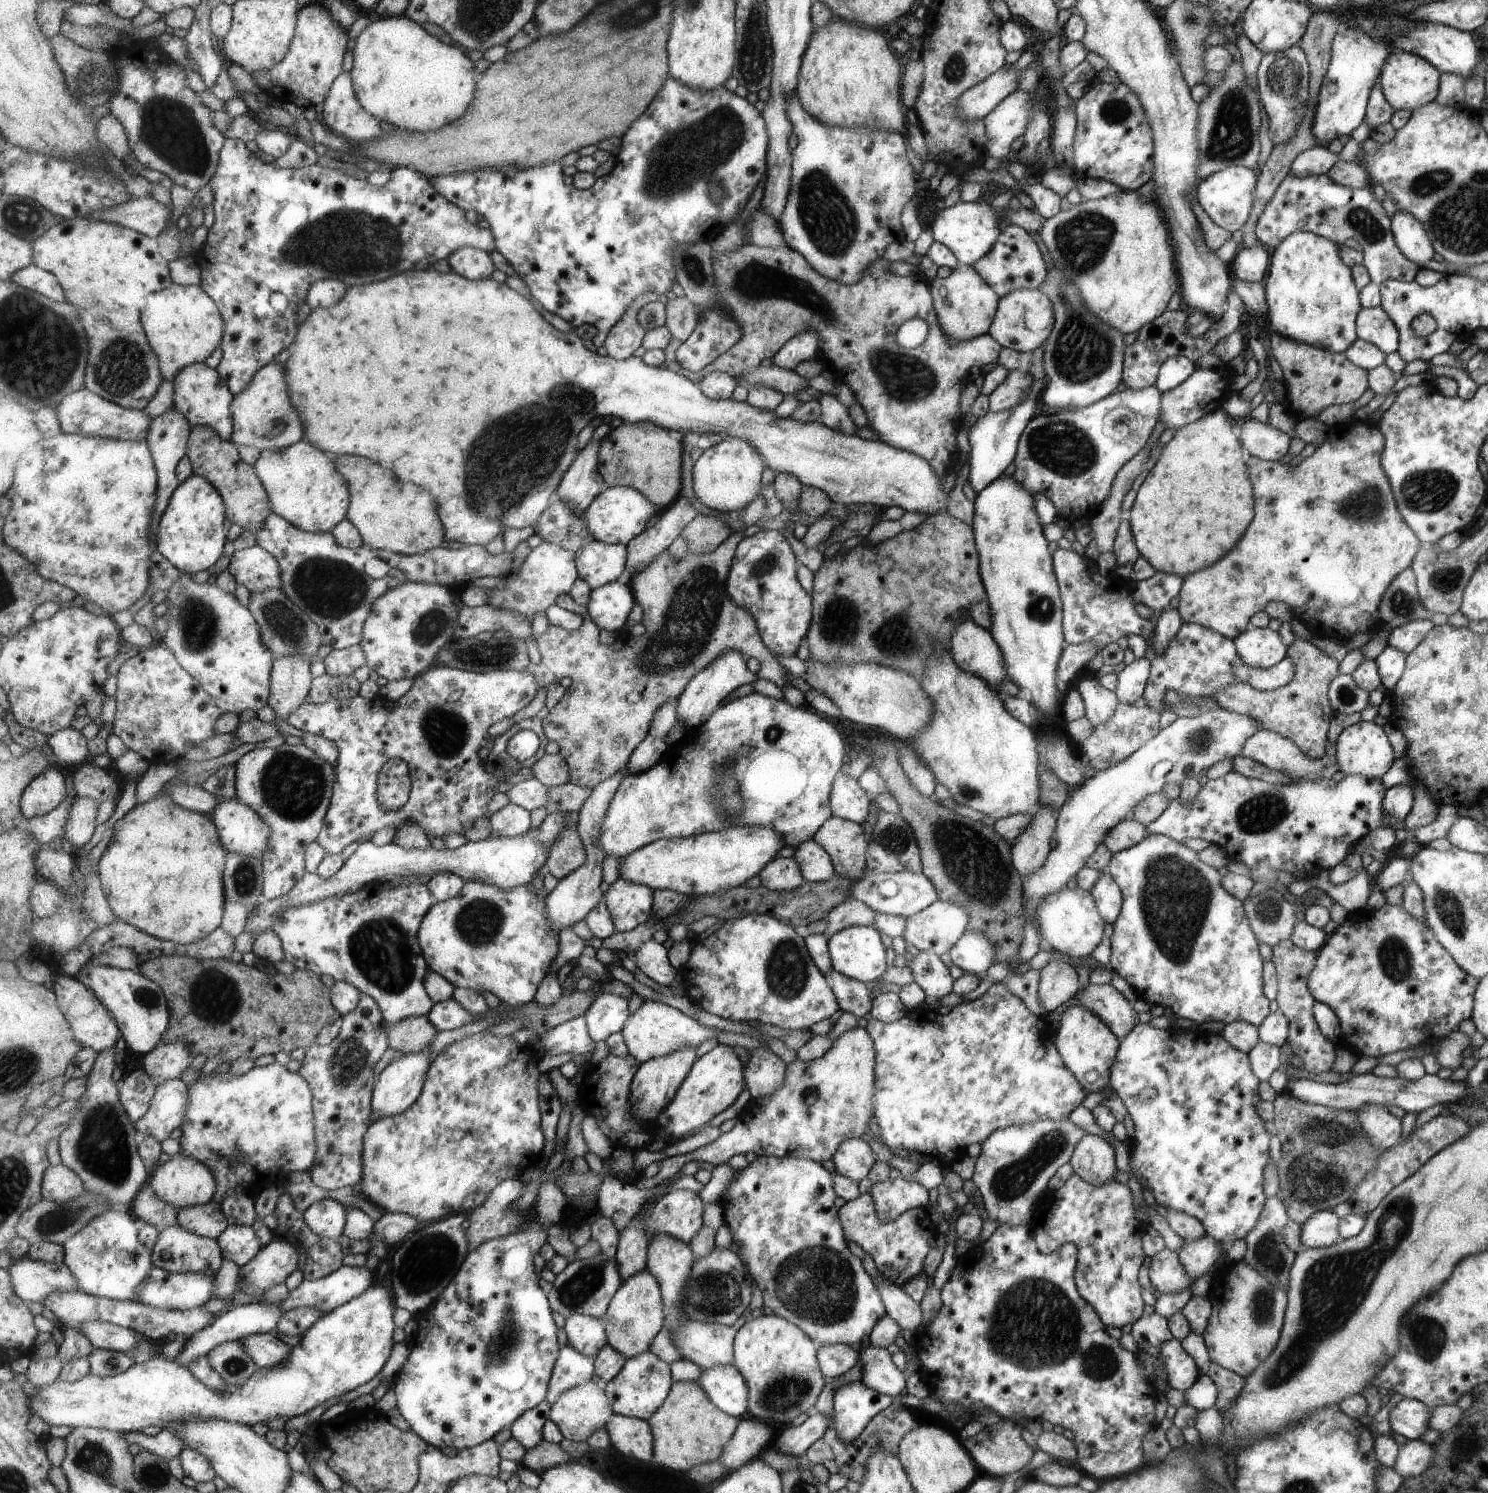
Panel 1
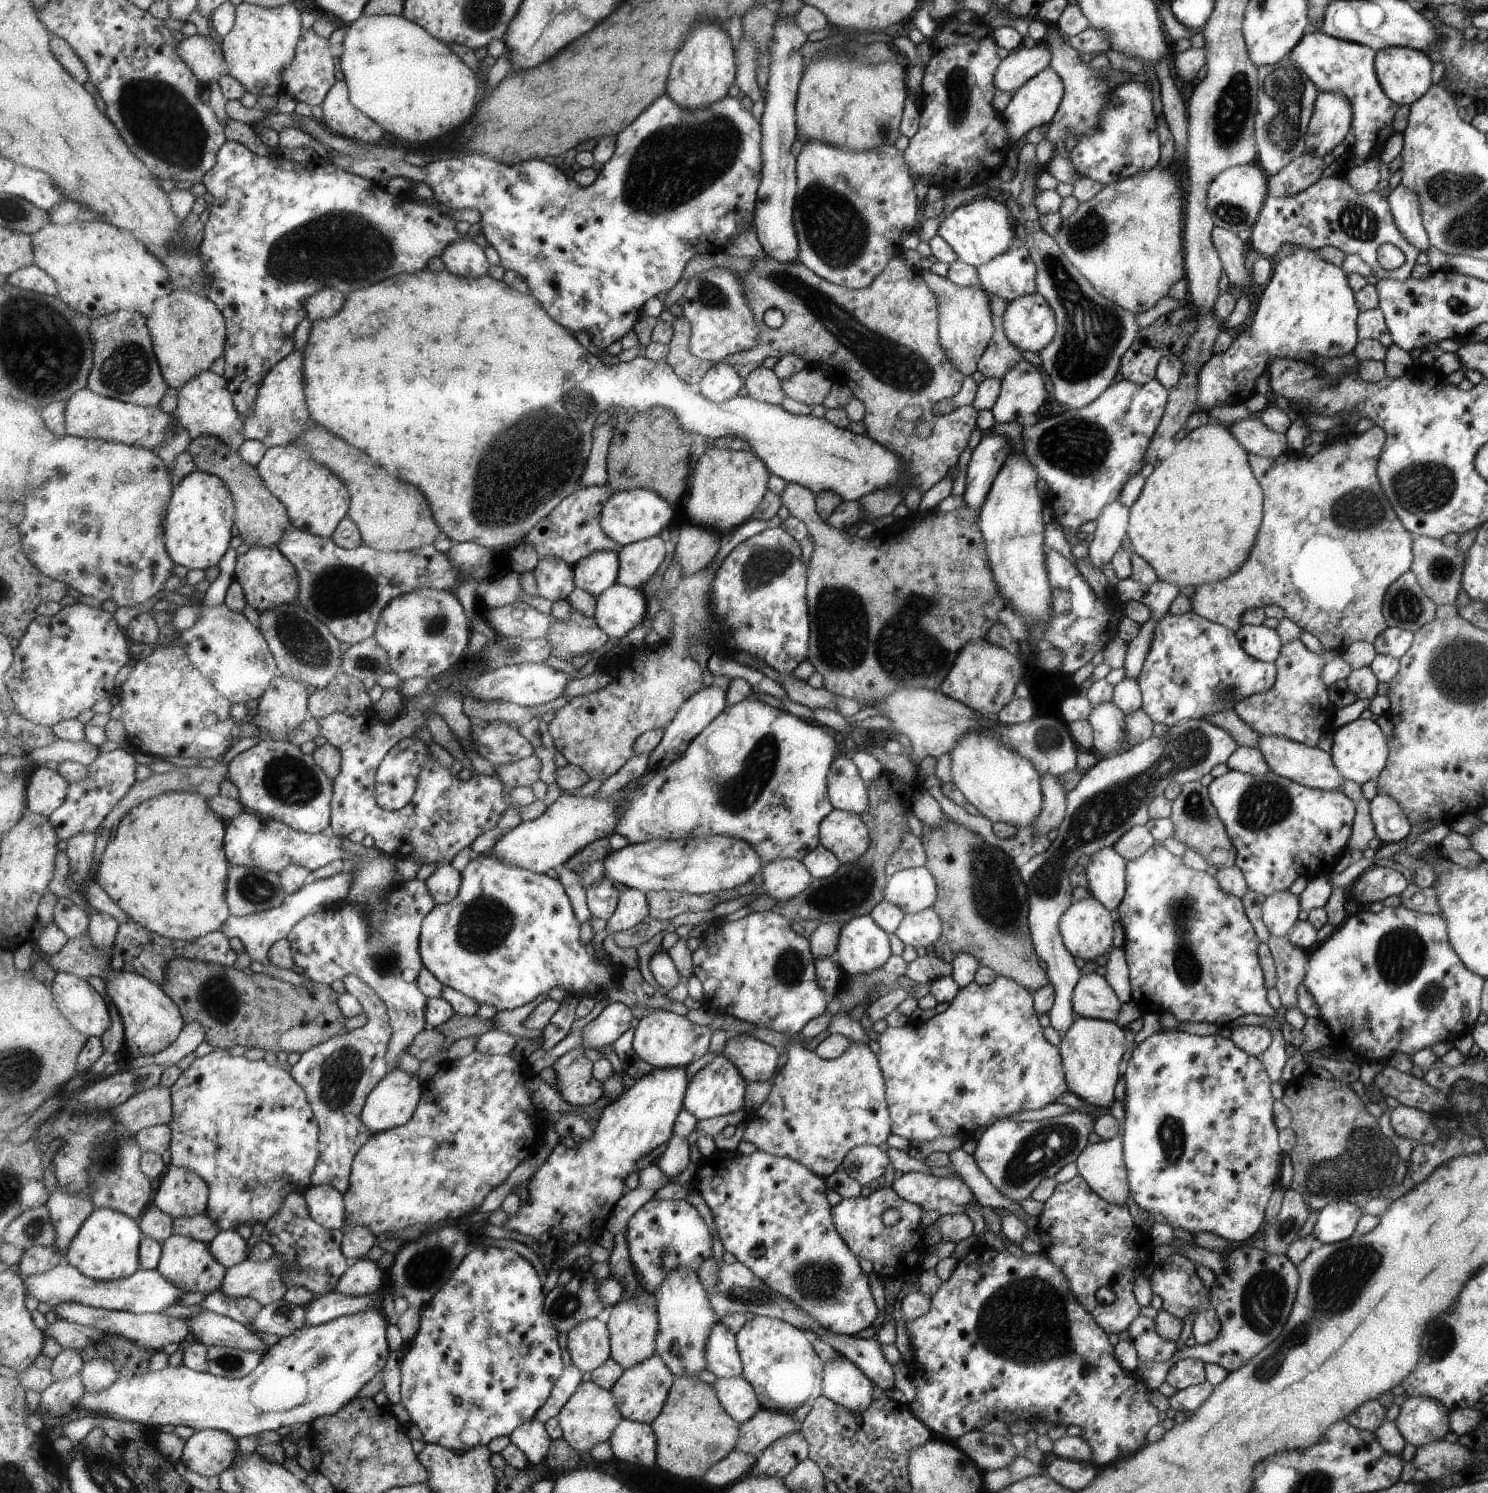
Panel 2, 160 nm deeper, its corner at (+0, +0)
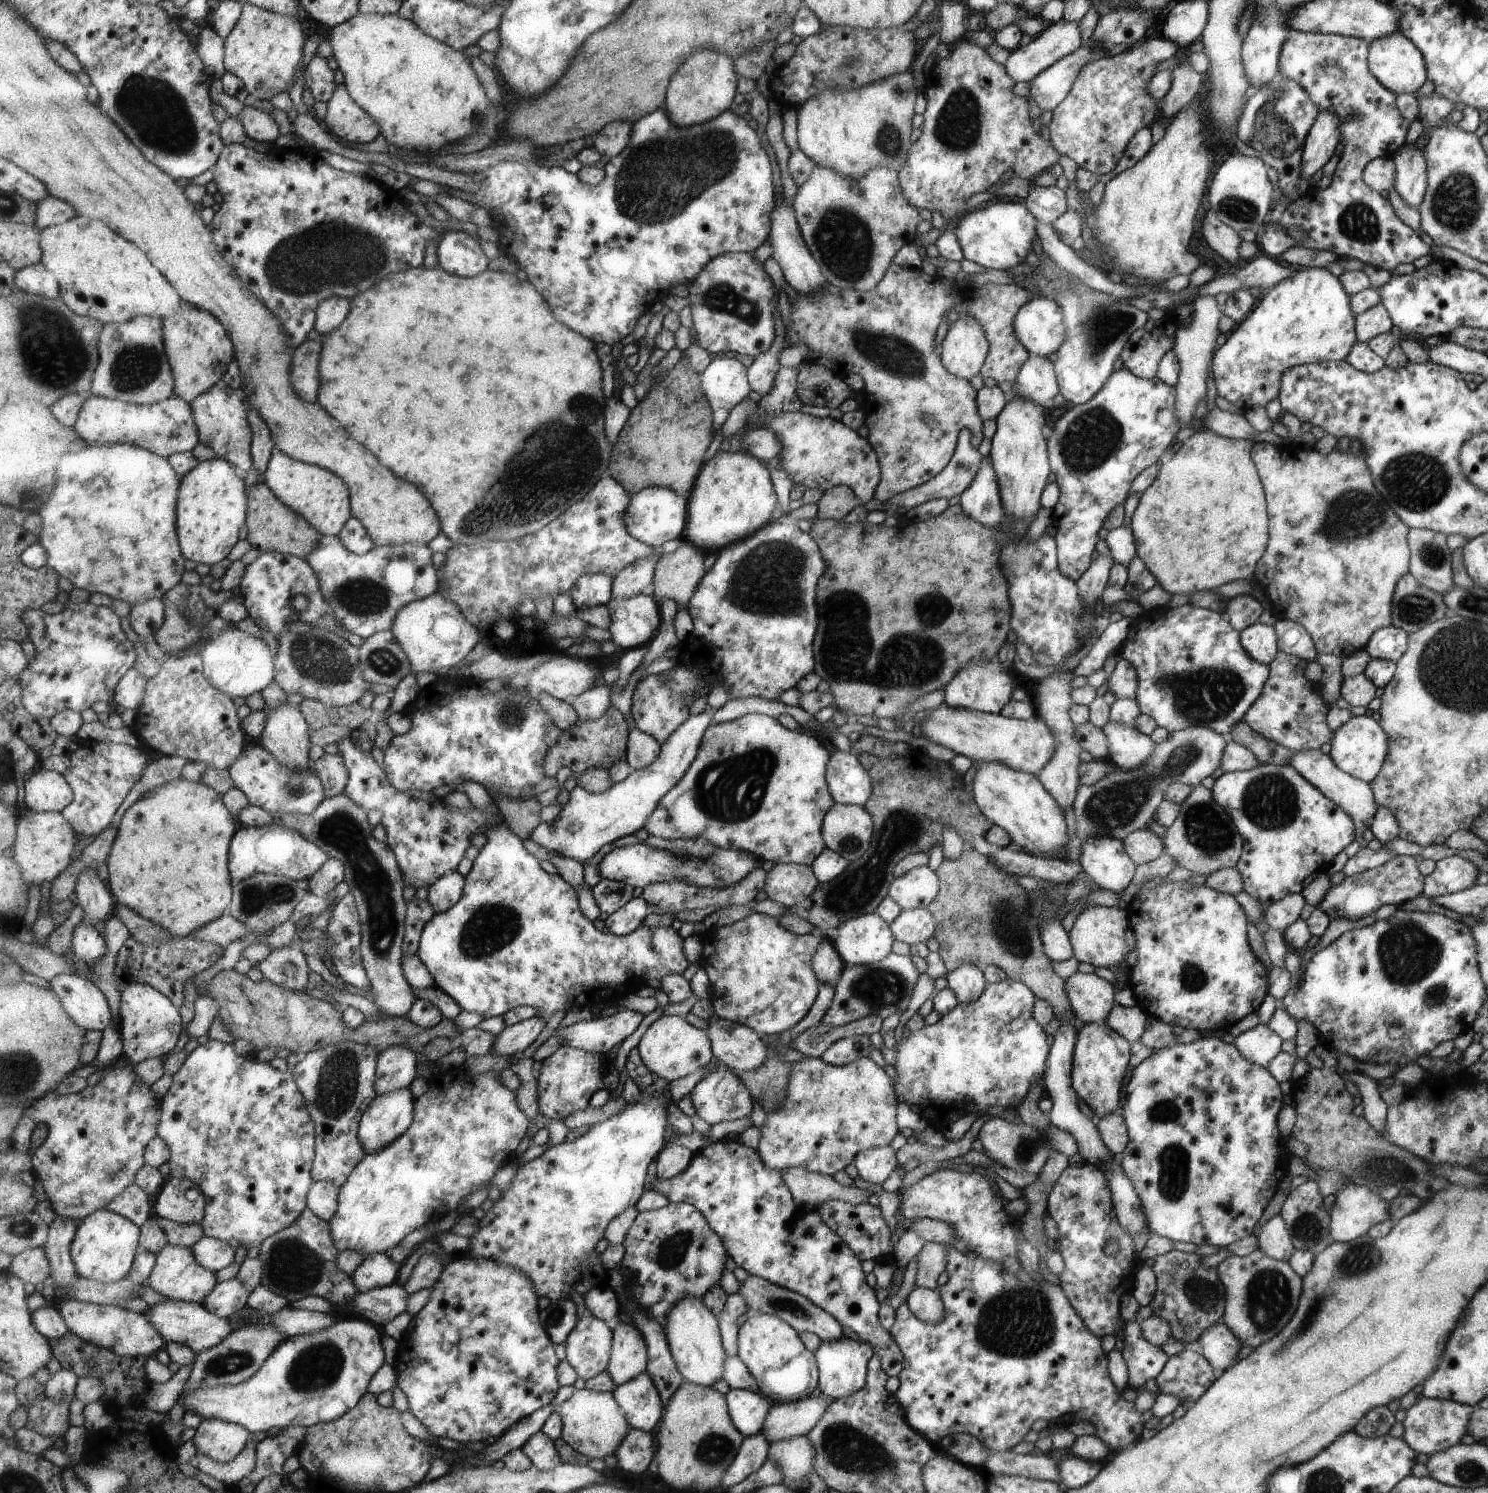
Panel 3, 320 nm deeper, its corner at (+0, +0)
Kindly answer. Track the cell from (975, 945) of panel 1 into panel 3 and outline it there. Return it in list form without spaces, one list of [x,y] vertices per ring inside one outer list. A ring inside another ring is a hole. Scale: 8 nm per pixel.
[[[969,963],[958,964],[955,970],[947,974],[946,980],[958,1002],[963,1004],[977,1000],[988,985],[982,970]]]

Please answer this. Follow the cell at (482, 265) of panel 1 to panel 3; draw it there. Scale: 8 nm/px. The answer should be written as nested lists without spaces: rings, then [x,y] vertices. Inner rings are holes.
[[[449,231],[438,246],[440,267],[457,276],[479,276],[489,268],[489,256],[483,252],[478,236]]]

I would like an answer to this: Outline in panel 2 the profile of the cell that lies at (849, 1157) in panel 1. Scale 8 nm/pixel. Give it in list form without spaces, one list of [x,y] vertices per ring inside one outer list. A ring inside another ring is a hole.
[[[857,1145],[847,1152],[840,1165],[862,1187],[883,1176],[887,1164],[889,1160],[878,1145]]]

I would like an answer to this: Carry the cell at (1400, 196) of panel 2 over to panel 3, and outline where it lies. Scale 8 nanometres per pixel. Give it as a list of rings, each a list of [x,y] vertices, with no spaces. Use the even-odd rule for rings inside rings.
[[[1415,143],[1403,144],[1394,160],[1394,191],[1409,206],[1418,206],[1426,192],[1426,157]]]

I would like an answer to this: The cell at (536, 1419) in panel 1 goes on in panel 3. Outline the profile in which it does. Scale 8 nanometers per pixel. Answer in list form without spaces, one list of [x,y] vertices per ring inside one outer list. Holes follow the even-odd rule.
[[[543,1430],[531,1436],[522,1446],[522,1449],[538,1469],[553,1470],[563,1464],[562,1456],[557,1446],[555,1446],[555,1442]]]

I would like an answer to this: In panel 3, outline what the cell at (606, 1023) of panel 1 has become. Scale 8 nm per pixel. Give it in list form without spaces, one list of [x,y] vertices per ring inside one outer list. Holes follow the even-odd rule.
[[[625,1009],[609,1017],[595,1018],[590,1021],[577,1021],[566,1028],[560,1028],[555,1031],[554,1034],[559,1038],[559,1044],[561,1044],[561,1046],[567,1044],[570,1047],[605,1054],[616,1044],[623,1042],[625,1038],[629,1038],[629,1036],[639,1028],[639,1024],[641,1024],[643,1020],[645,1020],[645,1015],[641,1014],[641,1012]]]

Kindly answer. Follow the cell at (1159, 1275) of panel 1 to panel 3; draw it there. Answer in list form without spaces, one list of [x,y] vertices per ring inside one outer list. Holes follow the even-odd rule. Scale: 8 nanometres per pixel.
[[[1175,1249],[1154,1258],[1151,1270],[1156,1278],[1156,1288],[1148,1305],[1153,1315],[1169,1323],[1169,1340],[1195,1342],[1211,1325],[1221,1323],[1226,1306],[1225,1288],[1216,1270],[1204,1267],[1199,1259],[1195,1253]]]

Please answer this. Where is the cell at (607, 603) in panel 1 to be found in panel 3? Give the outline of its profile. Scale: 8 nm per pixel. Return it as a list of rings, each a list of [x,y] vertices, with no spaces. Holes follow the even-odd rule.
[[[640,594],[628,599],[611,599],[607,606],[612,618],[608,628],[613,642],[623,651],[649,645],[661,626],[660,601]]]

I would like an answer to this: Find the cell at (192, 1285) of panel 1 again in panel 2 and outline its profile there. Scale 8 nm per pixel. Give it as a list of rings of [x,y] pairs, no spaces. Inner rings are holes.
[[[66,1261],[47,1272],[31,1275],[26,1279],[26,1292],[40,1302],[46,1302],[51,1307],[71,1301],[112,1311],[131,1311],[134,1313],[160,1313],[161,1310],[179,1302],[186,1293],[185,1289],[176,1287],[167,1280],[159,1269],[139,1269],[135,1274],[114,1281],[95,1280],[85,1276],[76,1266]]]

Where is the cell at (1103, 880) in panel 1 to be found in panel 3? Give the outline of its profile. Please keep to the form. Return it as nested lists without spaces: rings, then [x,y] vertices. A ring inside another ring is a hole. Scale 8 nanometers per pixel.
[[[1096,836],[1083,841],[1078,863],[1099,889],[1120,895],[1129,884],[1136,864],[1127,856],[1122,838]]]

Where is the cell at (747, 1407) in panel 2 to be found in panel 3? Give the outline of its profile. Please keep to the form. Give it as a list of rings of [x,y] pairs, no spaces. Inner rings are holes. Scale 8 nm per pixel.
[[[731,1389],[726,1397],[735,1426],[746,1437],[761,1433],[773,1407],[771,1398],[747,1389]]]

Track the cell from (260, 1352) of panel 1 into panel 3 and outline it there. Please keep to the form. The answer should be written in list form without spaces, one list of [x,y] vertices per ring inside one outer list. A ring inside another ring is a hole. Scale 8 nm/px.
[[[170,1299],[153,1305],[145,1314],[154,1327],[166,1338],[167,1344],[178,1342],[189,1346],[197,1354],[221,1344],[234,1330],[230,1318],[221,1318],[213,1314],[201,1303]]]

